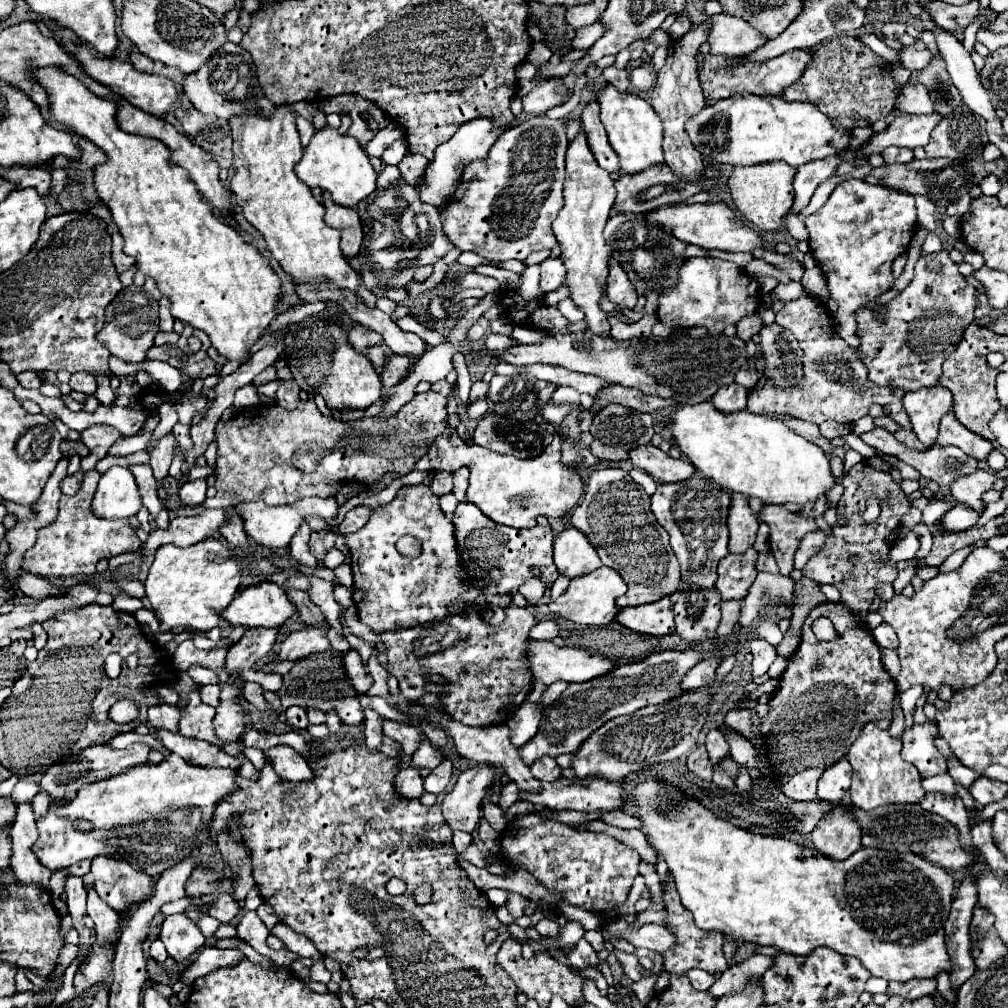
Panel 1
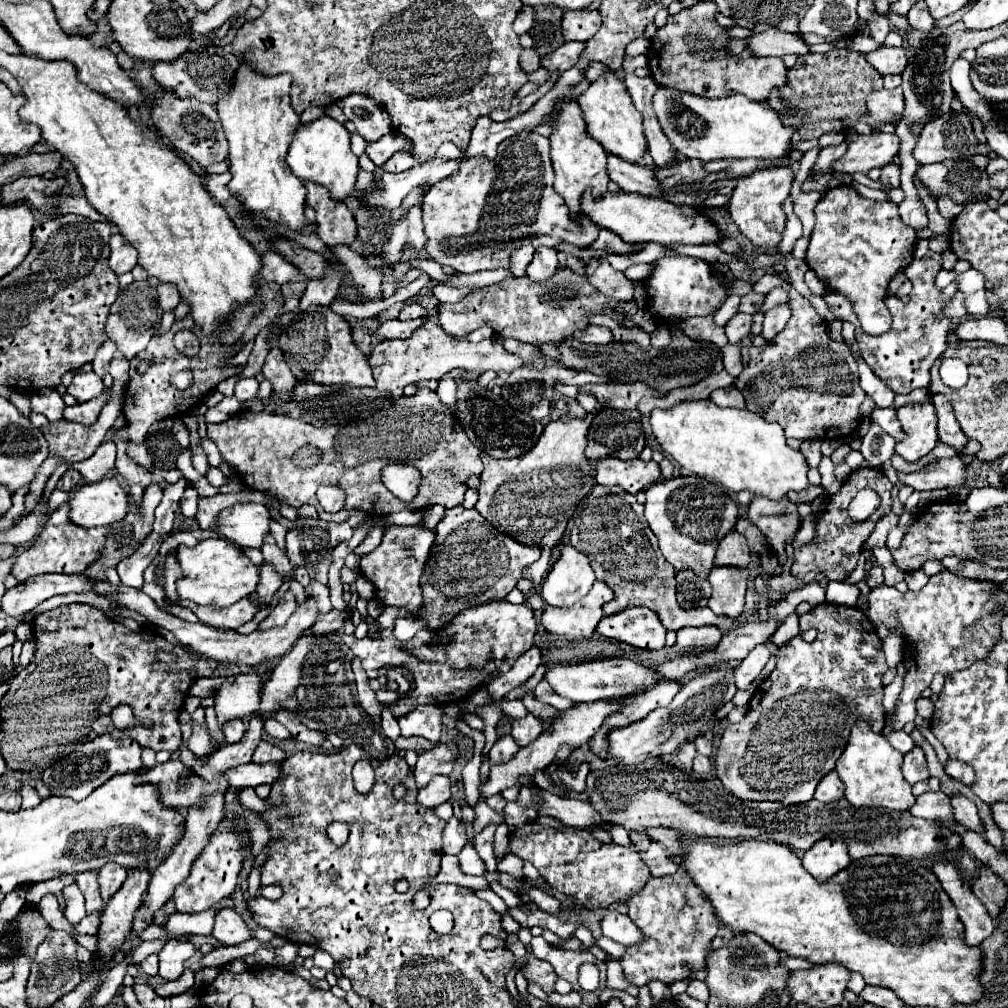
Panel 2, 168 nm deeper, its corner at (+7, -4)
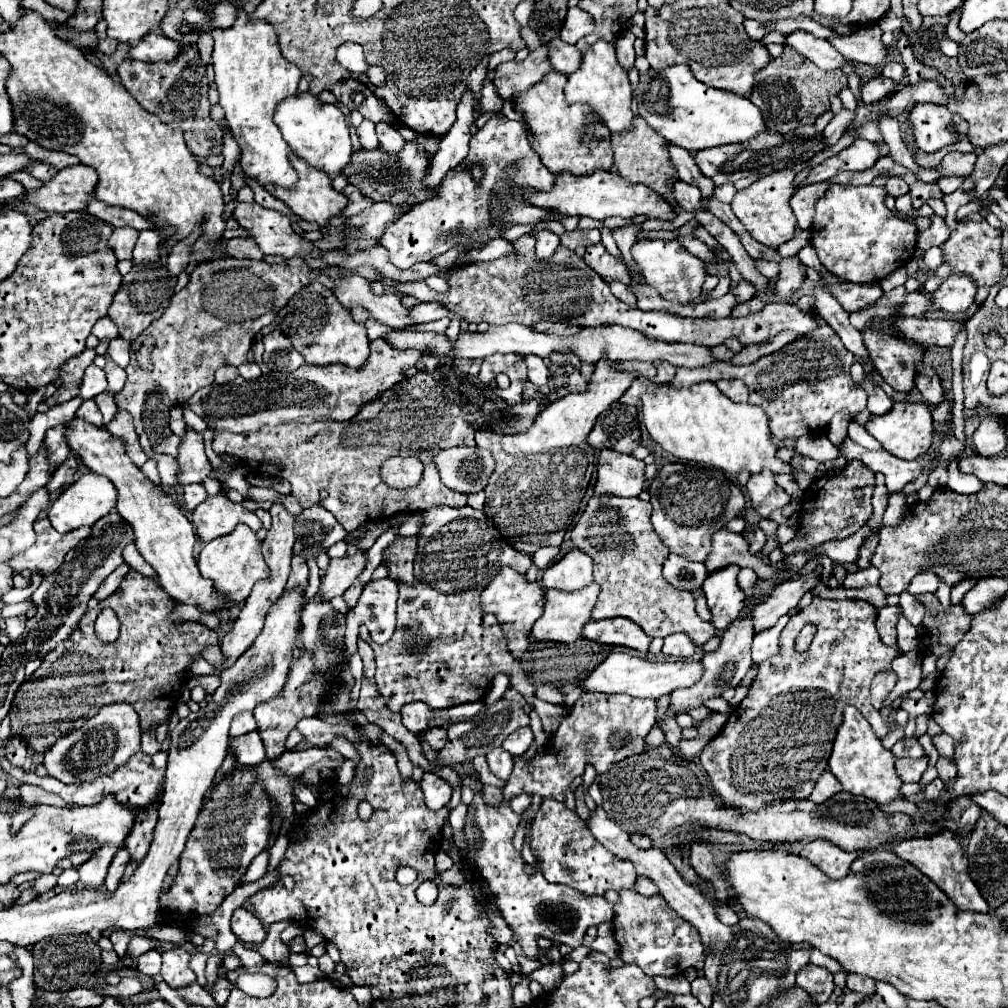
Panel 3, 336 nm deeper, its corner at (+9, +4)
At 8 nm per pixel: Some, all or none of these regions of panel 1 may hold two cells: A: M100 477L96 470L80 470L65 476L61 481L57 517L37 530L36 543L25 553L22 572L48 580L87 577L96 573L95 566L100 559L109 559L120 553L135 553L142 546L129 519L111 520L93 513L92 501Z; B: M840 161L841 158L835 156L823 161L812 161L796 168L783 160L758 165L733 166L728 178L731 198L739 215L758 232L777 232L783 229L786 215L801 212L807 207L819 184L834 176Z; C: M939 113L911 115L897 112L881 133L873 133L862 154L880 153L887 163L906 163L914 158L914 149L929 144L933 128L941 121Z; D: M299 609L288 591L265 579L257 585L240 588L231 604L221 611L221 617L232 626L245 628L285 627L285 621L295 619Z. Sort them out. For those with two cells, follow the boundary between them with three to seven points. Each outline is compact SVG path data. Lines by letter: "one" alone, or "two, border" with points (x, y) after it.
A: two, border (84, 472), (78, 489), (71, 495), (62, 494)
B: two, border (796, 168), (791, 182), (793, 199), (789, 209), (790, 212)
C: two, border (913, 150), (904, 146), (889, 145), (881, 153)
D: one

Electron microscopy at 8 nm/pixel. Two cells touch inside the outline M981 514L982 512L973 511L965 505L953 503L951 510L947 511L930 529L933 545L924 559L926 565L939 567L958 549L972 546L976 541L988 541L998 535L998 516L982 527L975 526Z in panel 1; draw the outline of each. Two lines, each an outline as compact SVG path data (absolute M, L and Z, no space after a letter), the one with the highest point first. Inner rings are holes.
M953 503L951 510L939 519L938 524L940 524L940 528L945 534L958 534L975 526L981 514L982 512L973 511L965 505Z
M995 517L987 522L986 525L977 528L972 526L966 531L959 532L958 534L945 534L940 528L940 524L935 522L930 531L933 535L933 545L927 557L924 559L926 565L931 567L939 567L952 553L958 549L963 549L972 546L976 541L988 541L991 537L998 535L999 517Z

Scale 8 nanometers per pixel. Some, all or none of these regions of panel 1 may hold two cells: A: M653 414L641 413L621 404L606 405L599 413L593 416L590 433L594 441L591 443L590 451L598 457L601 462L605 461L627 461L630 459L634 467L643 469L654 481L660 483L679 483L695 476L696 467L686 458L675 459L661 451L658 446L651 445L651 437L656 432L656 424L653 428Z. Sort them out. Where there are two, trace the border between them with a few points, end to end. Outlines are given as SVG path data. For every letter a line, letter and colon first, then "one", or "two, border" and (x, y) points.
A: two, border (649, 444), (634, 448), (628, 454), (629, 458)

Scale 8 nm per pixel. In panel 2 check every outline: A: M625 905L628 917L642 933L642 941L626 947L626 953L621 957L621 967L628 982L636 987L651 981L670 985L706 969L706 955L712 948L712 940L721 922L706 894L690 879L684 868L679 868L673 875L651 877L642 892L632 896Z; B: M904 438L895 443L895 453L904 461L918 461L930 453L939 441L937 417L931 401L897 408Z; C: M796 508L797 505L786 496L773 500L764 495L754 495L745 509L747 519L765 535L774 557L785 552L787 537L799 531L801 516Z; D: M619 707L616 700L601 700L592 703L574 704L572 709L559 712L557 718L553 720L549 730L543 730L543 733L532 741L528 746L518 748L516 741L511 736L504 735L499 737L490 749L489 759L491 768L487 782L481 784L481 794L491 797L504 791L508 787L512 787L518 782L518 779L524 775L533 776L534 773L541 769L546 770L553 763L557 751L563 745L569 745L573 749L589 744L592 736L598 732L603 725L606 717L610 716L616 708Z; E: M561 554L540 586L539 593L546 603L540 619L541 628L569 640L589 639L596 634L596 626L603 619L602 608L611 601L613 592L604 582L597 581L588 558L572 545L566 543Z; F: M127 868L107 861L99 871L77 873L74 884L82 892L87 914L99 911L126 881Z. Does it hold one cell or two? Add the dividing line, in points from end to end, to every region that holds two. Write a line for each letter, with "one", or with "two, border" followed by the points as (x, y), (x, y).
A: one
B: one
C: one
D: two, border (519, 748), (507, 762), (492, 765)
E: two, border (596, 579), (583, 597), (568, 607), (553, 607), (546, 604)
F: two, border (99, 871), (97, 881), (100, 896), (105, 903)

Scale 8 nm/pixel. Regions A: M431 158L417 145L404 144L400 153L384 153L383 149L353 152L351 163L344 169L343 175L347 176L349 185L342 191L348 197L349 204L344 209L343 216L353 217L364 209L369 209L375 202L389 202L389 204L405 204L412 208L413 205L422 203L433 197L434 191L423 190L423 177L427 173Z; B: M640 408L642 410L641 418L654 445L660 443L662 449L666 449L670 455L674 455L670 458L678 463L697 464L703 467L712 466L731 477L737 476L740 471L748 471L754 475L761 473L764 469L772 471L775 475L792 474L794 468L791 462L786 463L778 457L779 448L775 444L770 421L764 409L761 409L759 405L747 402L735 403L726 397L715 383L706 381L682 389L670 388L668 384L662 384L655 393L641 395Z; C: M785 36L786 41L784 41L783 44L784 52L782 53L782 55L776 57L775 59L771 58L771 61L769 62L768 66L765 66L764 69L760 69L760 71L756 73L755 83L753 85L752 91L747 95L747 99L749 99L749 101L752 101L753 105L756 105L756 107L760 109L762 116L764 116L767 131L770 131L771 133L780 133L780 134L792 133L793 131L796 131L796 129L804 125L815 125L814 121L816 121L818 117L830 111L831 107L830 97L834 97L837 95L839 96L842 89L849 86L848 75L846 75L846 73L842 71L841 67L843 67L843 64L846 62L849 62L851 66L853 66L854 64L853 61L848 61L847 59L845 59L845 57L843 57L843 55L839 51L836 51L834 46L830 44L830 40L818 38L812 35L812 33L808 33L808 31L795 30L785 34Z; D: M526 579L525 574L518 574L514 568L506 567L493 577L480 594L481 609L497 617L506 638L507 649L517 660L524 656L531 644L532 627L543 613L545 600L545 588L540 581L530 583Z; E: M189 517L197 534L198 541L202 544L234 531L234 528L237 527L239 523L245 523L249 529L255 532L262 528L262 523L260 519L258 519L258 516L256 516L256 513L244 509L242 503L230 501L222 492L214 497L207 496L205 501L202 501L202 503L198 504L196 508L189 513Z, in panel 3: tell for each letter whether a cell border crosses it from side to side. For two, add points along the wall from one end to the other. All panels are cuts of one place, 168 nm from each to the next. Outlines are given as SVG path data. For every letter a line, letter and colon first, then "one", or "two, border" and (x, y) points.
A: two, border (349, 184), (353, 184), (375, 201)
B: one
C: two, border (784, 46), (795, 49), (819, 68), (840, 68)
D: one
E: one

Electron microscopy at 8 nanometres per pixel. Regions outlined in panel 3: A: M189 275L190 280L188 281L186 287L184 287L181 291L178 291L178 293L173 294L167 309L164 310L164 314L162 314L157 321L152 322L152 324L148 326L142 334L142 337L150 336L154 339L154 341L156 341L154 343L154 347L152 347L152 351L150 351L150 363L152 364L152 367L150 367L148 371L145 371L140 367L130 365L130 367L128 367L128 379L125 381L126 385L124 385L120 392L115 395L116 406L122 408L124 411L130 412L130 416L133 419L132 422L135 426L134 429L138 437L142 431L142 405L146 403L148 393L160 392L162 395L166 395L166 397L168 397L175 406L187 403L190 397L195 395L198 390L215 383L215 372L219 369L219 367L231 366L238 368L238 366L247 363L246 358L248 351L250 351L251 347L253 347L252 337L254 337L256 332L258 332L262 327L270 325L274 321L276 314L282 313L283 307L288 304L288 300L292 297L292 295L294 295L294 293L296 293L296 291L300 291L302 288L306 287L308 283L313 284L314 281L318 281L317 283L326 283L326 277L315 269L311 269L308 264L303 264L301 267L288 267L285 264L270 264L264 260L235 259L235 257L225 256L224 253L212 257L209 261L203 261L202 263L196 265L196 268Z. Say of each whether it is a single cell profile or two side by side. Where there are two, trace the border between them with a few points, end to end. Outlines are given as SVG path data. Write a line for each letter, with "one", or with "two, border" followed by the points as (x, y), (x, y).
A: one

